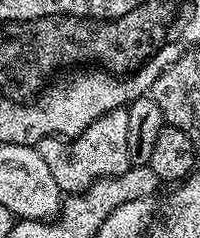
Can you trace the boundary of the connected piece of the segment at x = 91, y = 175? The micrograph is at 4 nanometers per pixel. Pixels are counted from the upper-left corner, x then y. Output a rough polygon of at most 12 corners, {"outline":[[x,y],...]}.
{"outline":[[128,111],[36,146],[63,194],[130,169]]}

